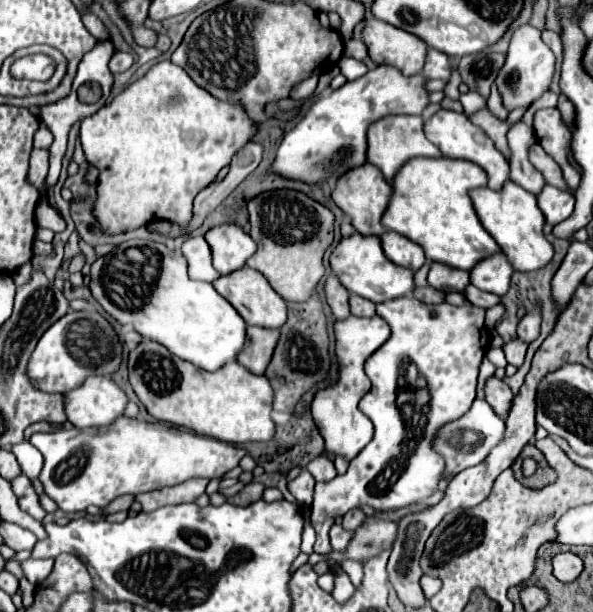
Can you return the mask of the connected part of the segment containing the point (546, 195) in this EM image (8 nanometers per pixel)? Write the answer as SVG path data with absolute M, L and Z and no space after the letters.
M546 185L538 195L538 207L542 209L546 223L558 225L560 221L568 219L574 211L574 195L566 189L558 189L552 185Z

